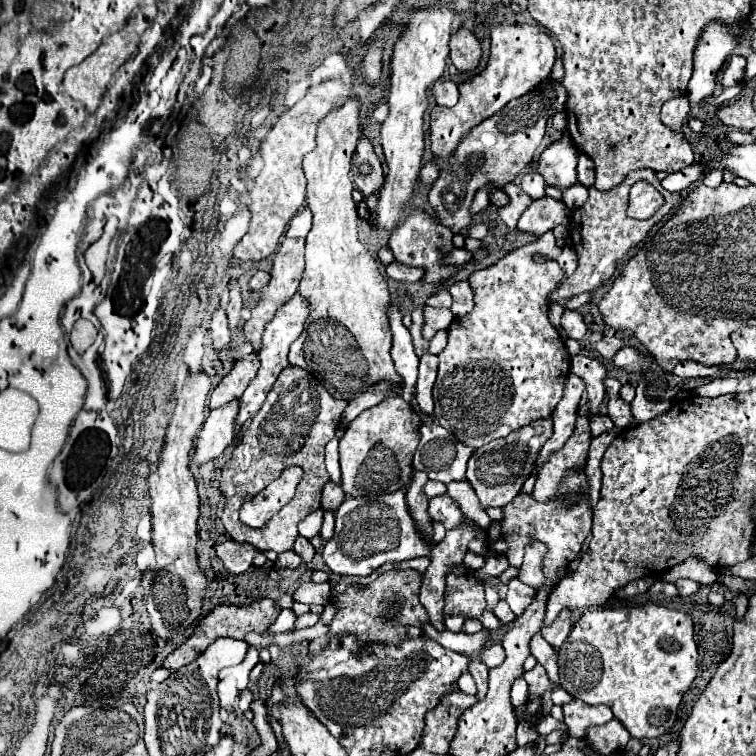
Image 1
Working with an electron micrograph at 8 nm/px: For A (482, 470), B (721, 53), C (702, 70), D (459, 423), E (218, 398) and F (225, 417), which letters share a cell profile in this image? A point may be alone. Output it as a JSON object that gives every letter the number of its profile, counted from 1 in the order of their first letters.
{"A":1,"B":2,"C":2,"D":3,"E":4,"F":5}

